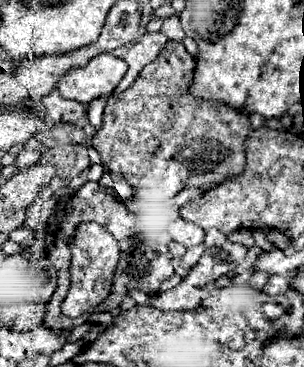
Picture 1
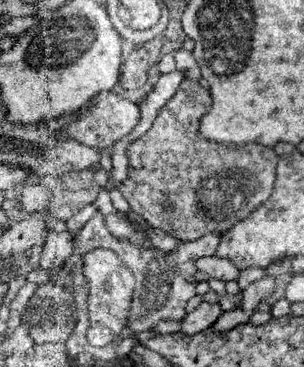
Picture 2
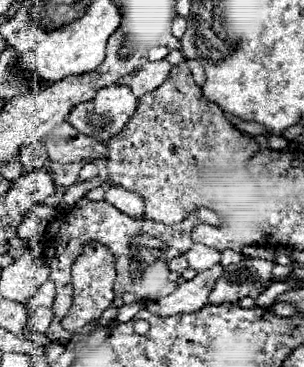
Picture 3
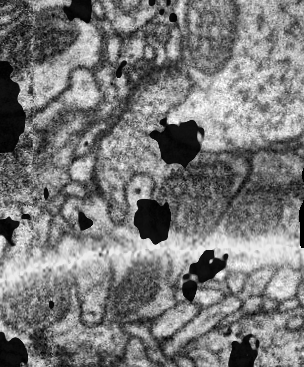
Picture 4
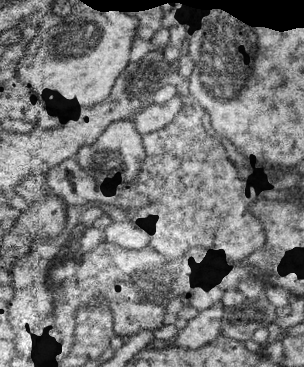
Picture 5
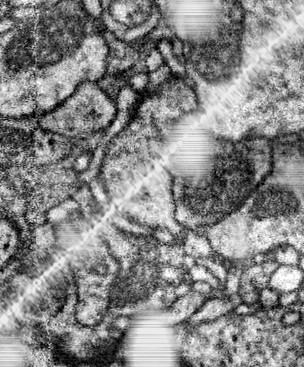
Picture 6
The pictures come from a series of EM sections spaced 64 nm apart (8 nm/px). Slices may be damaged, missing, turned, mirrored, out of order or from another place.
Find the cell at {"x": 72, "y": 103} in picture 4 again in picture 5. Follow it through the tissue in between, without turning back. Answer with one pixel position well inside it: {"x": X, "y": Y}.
{"x": 115, "y": 159}

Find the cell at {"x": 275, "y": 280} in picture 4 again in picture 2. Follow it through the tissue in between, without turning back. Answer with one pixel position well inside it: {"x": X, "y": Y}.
{"x": 301, "y": 290}

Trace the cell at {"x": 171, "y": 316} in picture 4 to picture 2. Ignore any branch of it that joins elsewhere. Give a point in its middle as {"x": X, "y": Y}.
{"x": 204, "y": 316}

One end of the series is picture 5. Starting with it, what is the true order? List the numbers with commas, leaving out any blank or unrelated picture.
5, 3, 1, 2, 6, 4

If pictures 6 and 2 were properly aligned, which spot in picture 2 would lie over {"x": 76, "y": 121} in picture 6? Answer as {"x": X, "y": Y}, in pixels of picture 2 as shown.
{"x": 91, "y": 126}

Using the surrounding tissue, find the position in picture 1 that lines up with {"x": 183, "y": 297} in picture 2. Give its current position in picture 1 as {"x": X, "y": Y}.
{"x": 162, "y": 275}

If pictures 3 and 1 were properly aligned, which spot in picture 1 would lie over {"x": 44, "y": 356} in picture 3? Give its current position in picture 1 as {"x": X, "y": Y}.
{"x": 42, "y": 342}

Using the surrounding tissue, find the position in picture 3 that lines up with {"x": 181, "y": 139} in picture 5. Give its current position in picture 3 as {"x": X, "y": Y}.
{"x": 176, "y": 99}

